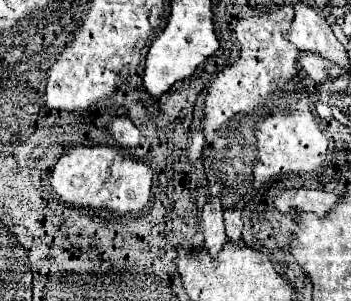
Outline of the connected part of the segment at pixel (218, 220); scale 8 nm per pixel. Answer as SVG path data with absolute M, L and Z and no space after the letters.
M211 200L203 208L203 248L215 258L225 242L225 226L223 226L223 208L219 200Z

